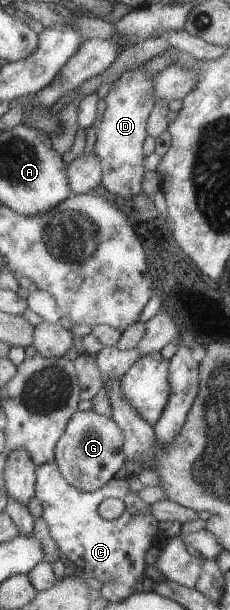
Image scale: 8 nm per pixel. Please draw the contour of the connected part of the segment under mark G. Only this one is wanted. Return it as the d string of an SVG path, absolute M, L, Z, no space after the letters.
M77 411L67 421L65 430L54 446L54 463L61 478L74 489L93 492L110 481L124 465L125 455L121 453L123 435L110 417L103 417L95 411Z

